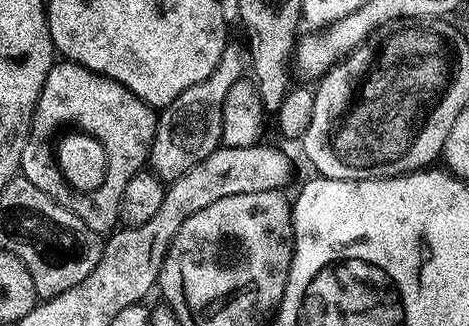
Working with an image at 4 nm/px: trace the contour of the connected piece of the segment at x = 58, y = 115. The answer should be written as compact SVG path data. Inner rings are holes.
M58 61L43 84L43 92L33 113L33 127L29 130L21 157L20 177L31 180L39 192L47 192L47 196L51 196L60 206L75 212L75 216L79 216L79 220L83 220L83 224L87 224L87 228L99 236L108 235L119 226L123 188L127 188L128 182L146 169L158 117L154 107L135 96L135 92L123 84L104 78L102 74L96 74L77 62ZM66 128L90 134L107 150L103 184L99 184L99 188L90 195L74 192L57 167L53 141Z

